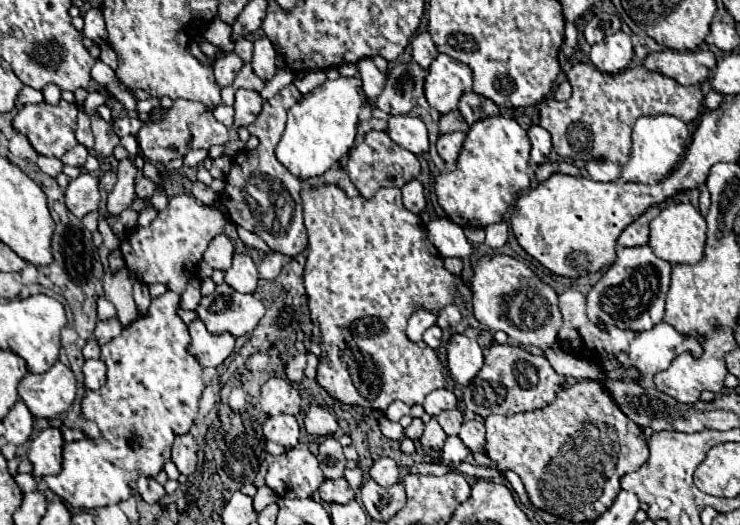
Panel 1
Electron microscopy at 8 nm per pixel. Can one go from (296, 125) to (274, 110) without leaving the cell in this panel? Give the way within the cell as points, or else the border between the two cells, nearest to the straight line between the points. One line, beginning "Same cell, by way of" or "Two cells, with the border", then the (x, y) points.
Two cells, with the border (289, 110), (284, 134), (276, 147), (276, 157), (282, 165), (285, 165), (285, 168), (288, 168), (292, 175), (296, 175), (296, 177), (305, 182)

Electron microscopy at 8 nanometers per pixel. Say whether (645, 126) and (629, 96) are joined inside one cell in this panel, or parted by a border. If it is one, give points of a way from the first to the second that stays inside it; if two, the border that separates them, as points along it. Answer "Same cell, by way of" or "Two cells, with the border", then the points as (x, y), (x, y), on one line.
Two cells, with the border (621, 166), (624, 166), (630, 158), (631, 134), (636, 121), (640, 117), (661, 114), (673, 115), (687, 124)

